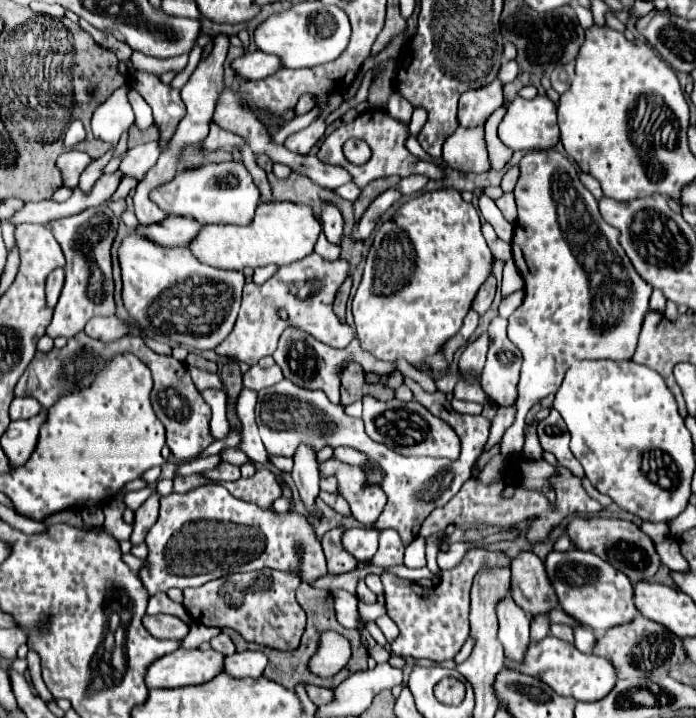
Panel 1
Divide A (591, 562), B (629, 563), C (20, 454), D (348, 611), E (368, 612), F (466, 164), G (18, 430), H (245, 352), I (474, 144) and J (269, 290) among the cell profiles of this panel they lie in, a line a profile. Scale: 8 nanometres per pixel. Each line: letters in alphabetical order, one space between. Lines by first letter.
A
B
C G
D
E
F I
H J

